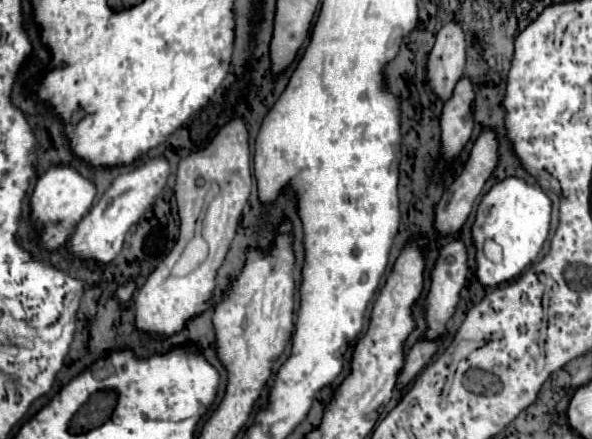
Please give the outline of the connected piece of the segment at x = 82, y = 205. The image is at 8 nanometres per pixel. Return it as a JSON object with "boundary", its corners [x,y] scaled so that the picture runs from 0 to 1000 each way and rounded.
{"boundary":[[[90,376],[83,380],[63,412],[56,449],[52,449],[52,476],[56,494],[69,513],[69,554],[79,567],[103,563],[127,526],[130,508],[140,499],[140,490],[154,476],[154,462],[160,453],[160,417],[147,403],[140,403],[130,385],[117,376]]]}

